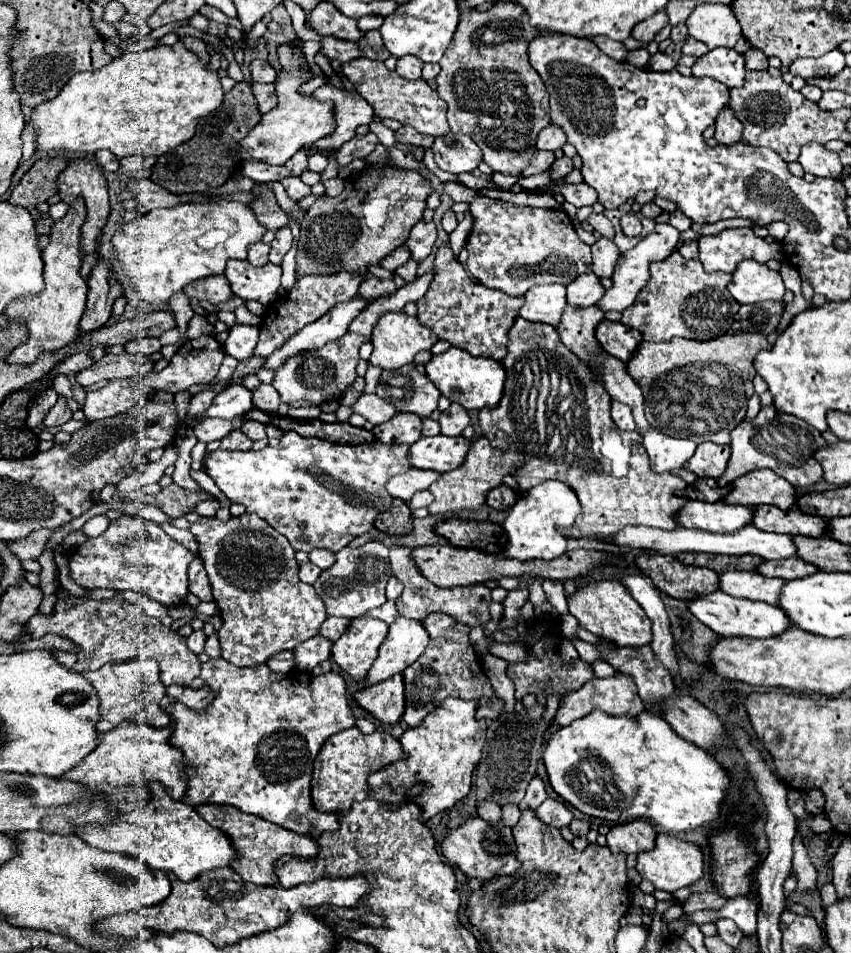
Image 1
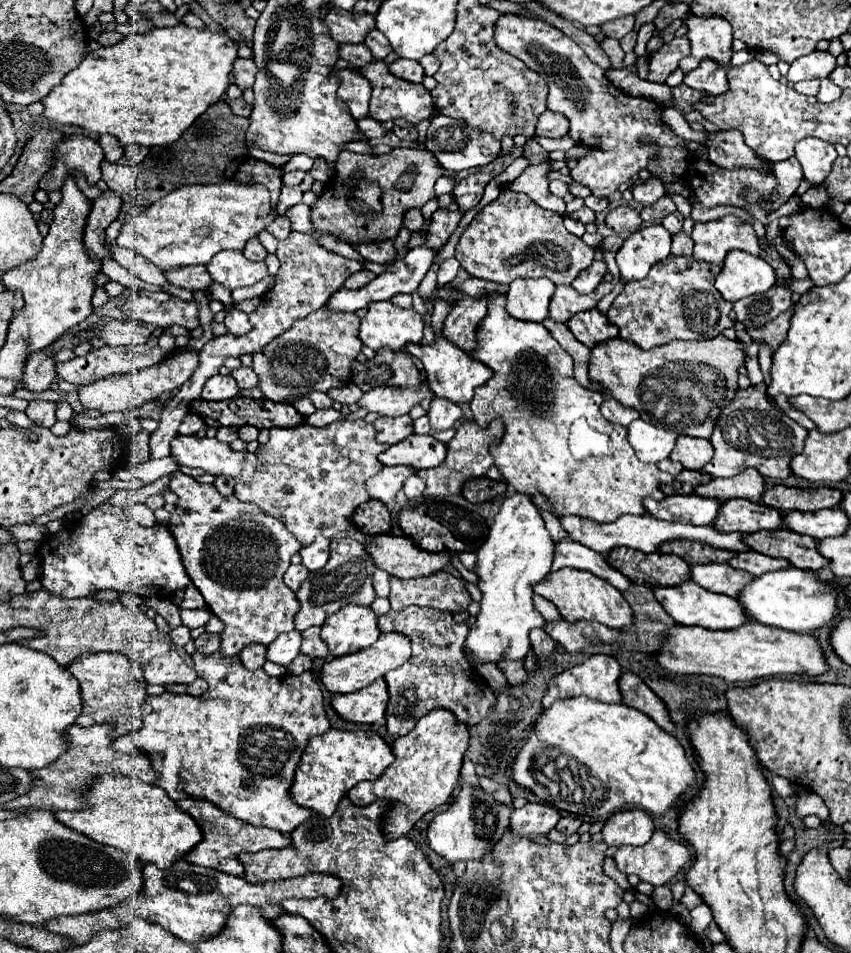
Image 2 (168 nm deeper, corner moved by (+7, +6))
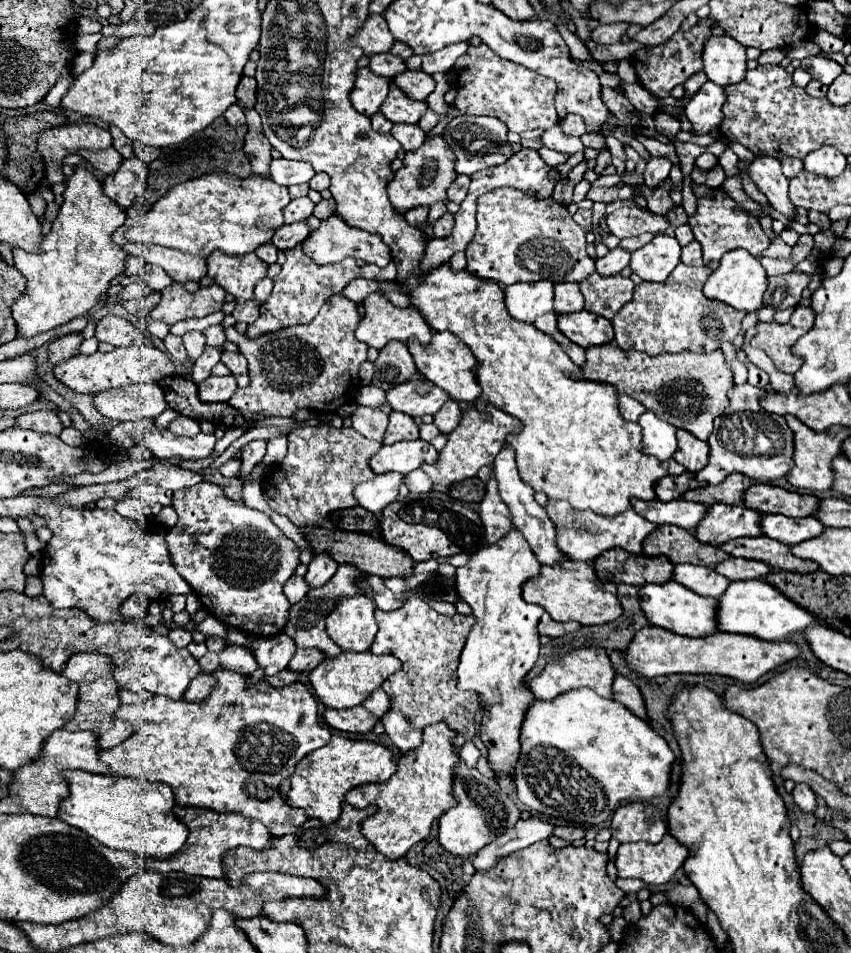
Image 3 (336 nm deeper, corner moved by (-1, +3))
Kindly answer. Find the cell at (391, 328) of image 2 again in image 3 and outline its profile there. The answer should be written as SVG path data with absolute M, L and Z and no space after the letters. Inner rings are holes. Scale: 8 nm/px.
M374 292L370 294L366 300L364 300L364 316L356 328L356 338L366 342L368 346L376 348L376 350L382 350L390 340L400 340L400 342L406 342L410 336L416 336L420 340L420 344L428 344L430 342L430 328L426 326L424 318L420 316L420 312L416 308L396 308L390 300L386 300L380 292Z

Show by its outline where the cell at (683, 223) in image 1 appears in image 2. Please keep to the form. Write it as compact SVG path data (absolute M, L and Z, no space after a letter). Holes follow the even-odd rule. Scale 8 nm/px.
M674 211L674 213L670 213L670 215L666 215L666 217L662 219L662 225L664 225L672 235L676 235L678 231L682 231L682 221L684 221L684 217L680 215L680 211Z

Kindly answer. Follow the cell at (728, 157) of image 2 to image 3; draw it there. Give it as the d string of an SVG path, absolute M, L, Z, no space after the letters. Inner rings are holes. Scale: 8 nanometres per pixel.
M756 156L750 162L750 178L768 198L768 202L788 220L796 220L796 208L788 200L788 180L782 174L780 162L772 156Z

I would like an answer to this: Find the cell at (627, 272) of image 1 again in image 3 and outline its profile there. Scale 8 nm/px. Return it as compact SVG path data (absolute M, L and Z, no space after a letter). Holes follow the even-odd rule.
M656 234L652 242L632 252L630 260L632 272L648 282L664 282L678 264L680 244L666 234Z

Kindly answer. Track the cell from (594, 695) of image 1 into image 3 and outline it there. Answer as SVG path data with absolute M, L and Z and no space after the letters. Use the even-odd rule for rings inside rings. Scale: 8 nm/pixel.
M586 646L586 648L576 648L568 654L562 654L554 662L546 664L544 670L530 682L530 690L540 700L554 700L558 694L586 686L586 688L592 688L602 698L612 698L612 680L614 680L614 670L604 648Z

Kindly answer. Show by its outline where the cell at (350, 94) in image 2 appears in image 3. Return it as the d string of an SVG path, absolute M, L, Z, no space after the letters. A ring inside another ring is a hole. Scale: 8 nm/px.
M360 68L356 76L356 86L352 90L352 106L362 114L372 116L386 100L388 90L390 78L376 76L370 68Z

